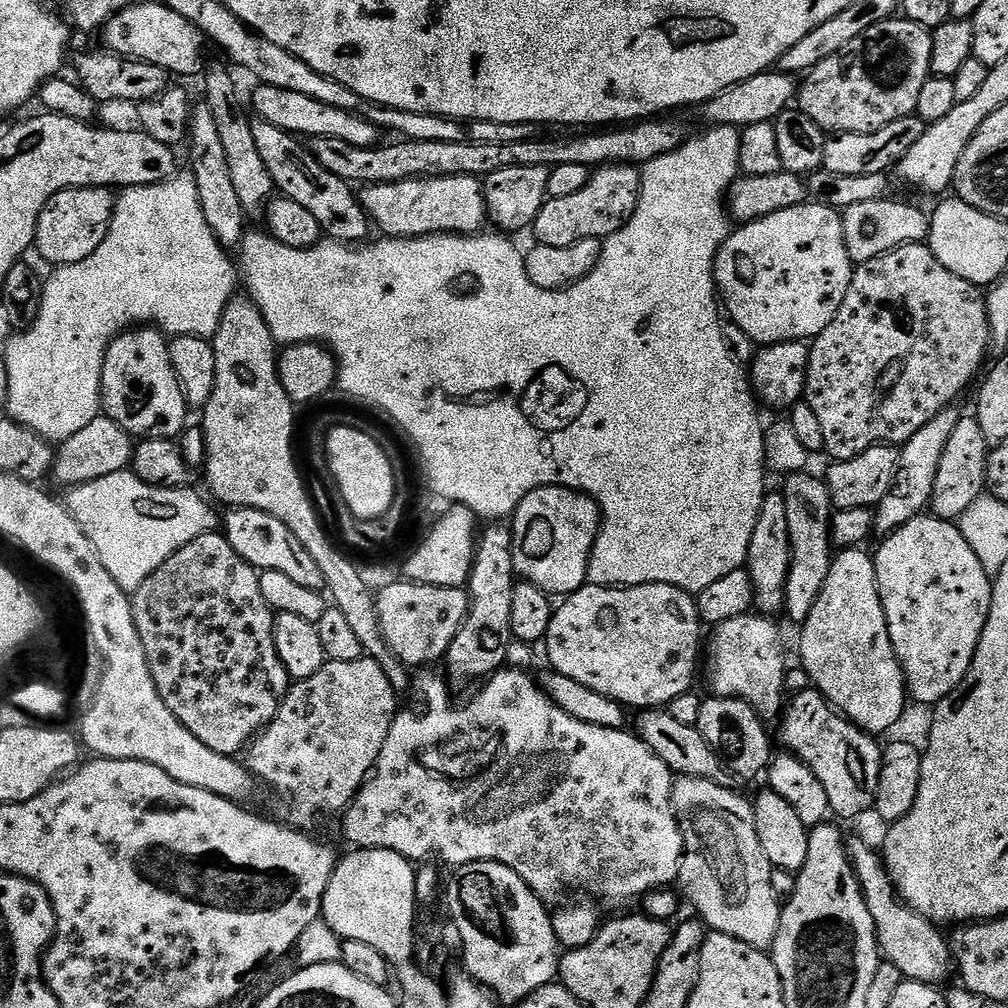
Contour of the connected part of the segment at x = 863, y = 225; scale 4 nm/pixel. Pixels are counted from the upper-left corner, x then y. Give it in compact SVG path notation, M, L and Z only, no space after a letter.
M885 198L874 202L858 202L858 206L843 209L844 241L853 265L870 262L878 254L886 254L903 244L923 244L928 238L930 216L926 211L900 200Z

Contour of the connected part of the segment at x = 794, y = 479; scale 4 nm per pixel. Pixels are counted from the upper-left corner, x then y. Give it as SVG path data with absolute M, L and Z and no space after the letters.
M807 471L793 472L783 477L782 491L786 502L786 522L790 530L792 561L788 570L788 581L784 587L784 612L796 623L803 625L810 614L826 574L832 565L834 545L832 543L832 513L834 505L828 493L827 483Z

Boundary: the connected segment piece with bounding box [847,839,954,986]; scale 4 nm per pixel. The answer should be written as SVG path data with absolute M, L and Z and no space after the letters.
M852 839L847 841L847 846L852 869L856 872L864 901L870 910L870 918L874 918L876 943L880 946L883 959L889 964L898 966L905 980L933 986L943 985L943 980L954 972L952 949L948 946L945 933L940 933L943 931L933 921L909 908L897 896L896 888L888 876L884 857L877 849L875 852L870 845Z

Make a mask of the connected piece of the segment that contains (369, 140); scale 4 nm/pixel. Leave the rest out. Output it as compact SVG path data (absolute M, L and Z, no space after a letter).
M261 84L257 85L256 88L252 100L250 96L253 111L257 111L255 113L259 119L266 120L285 132L306 138L313 136L336 137L344 142L349 142L351 145L362 146L363 148L375 147L379 141L380 130L376 125L355 113L326 106L324 103L318 102L317 99L306 98L304 94L297 94L294 91L281 90L278 87L266 87Z

